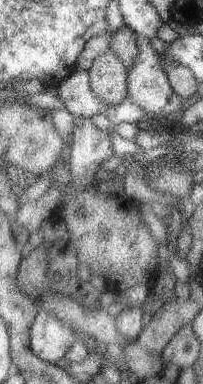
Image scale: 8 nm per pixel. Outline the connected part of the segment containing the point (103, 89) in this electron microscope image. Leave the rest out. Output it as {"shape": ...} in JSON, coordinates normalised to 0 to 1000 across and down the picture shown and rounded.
{"shape":[[[562,130],[463,156],[438,182],[448,224],[537,279],[601,271],[635,247],[635,185]]]}

